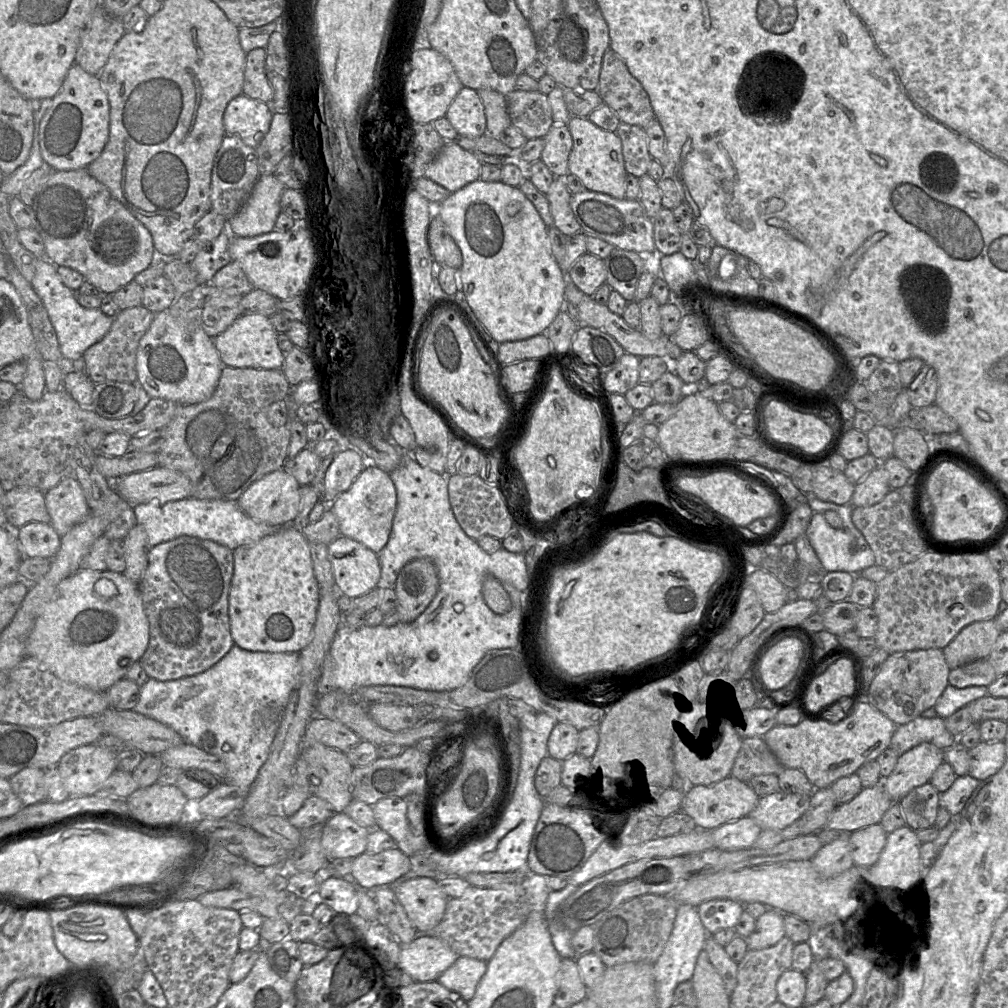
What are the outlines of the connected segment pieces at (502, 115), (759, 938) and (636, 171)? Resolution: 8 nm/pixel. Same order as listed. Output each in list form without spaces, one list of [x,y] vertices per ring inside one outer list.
[[[491,89],[476,90],[484,105],[487,134],[494,138],[511,125],[507,111],[507,98],[500,92]]]
[[[768,908],[759,918],[755,919],[755,928],[747,937],[749,949],[760,950],[771,947],[785,936],[784,914]]]
[[[620,122],[615,133],[622,142],[627,173],[637,178],[648,173],[652,157],[648,151],[648,137],[645,129]]]

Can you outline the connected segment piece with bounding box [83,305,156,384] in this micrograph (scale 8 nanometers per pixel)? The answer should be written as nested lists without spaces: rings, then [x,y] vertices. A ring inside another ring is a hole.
[[[143,305],[119,311],[107,334],[90,346],[83,354],[90,379],[95,384],[117,381],[134,383],[137,381],[137,350],[141,338],[150,328],[156,313]]]

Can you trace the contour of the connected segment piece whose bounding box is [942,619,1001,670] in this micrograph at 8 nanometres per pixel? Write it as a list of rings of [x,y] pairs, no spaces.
[[[995,619],[973,622],[964,627],[942,650],[949,668],[988,658],[1000,635]]]

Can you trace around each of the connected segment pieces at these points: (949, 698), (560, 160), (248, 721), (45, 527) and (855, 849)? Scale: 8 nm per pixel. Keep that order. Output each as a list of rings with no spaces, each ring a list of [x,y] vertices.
[[[948,685],[933,707],[935,714],[932,718],[945,719],[969,703],[987,695],[989,694],[986,686],[955,688]]]
[[[567,124],[553,125],[544,137],[541,160],[555,177],[566,177],[573,140]]]
[[[233,644],[230,650],[208,670],[178,680],[160,681],[149,678],[140,688],[135,712],[172,728],[184,743],[194,745],[219,757],[226,766],[223,781],[235,786],[246,797],[261,767],[269,757],[270,748],[279,728],[279,721],[263,724],[257,721],[259,707],[268,703],[285,703],[299,681],[300,654],[295,652],[261,652],[244,650]]]
[[[29,522],[18,529],[17,542],[23,556],[51,559],[60,548],[61,537],[51,524]]]
[[[880,824],[852,832],[849,835],[849,843],[854,865],[872,867],[885,847],[887,835]]]

